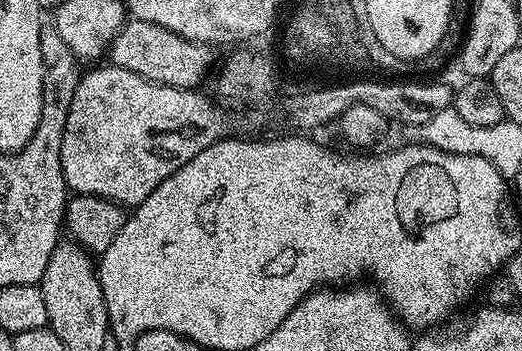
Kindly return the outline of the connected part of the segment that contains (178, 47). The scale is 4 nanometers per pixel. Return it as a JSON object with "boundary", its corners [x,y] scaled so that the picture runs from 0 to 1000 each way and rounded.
{"boundary":[[[249,51],[209,125],[205,157],[216,165],[211,168],[215,188],[251,197],[251,208],[266,208],[276,225],[330,248],[377,254],[400,202],[400,145],[391,123],[343,105],[305,71],[289,71],[285,60]]]}

